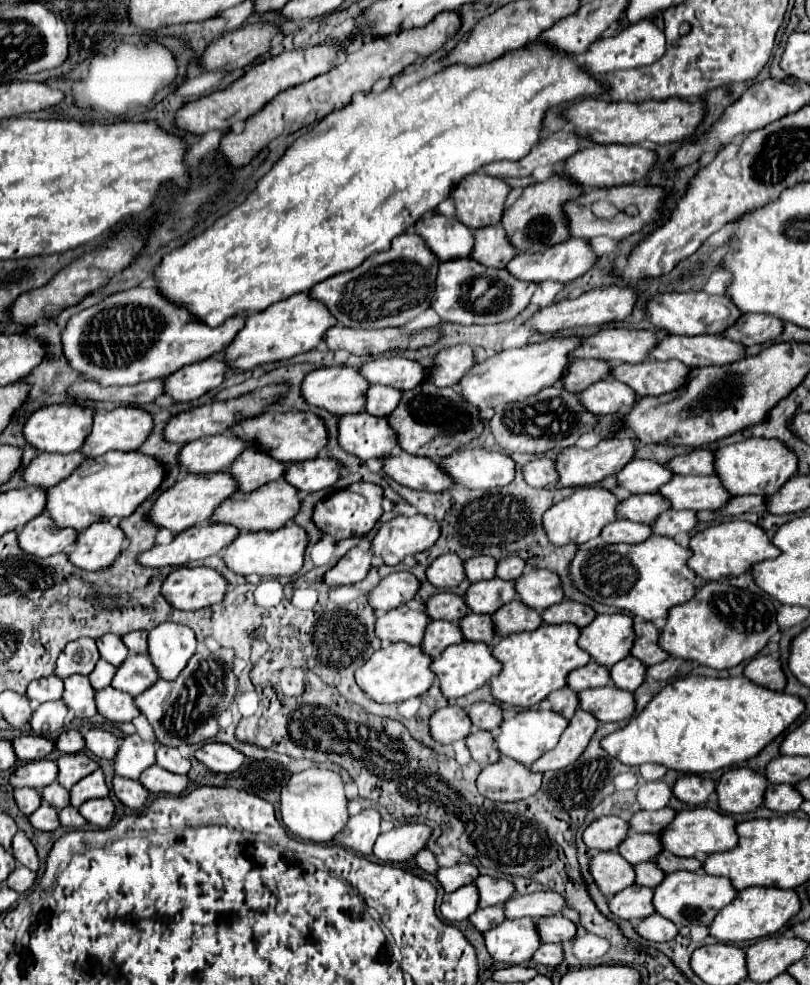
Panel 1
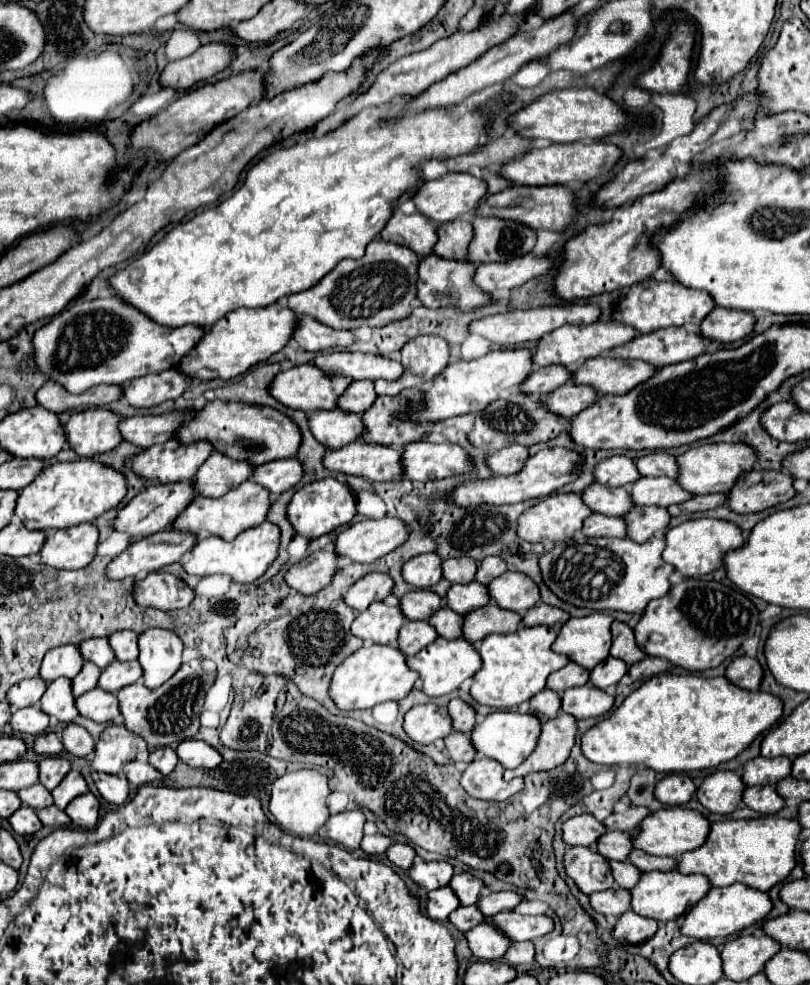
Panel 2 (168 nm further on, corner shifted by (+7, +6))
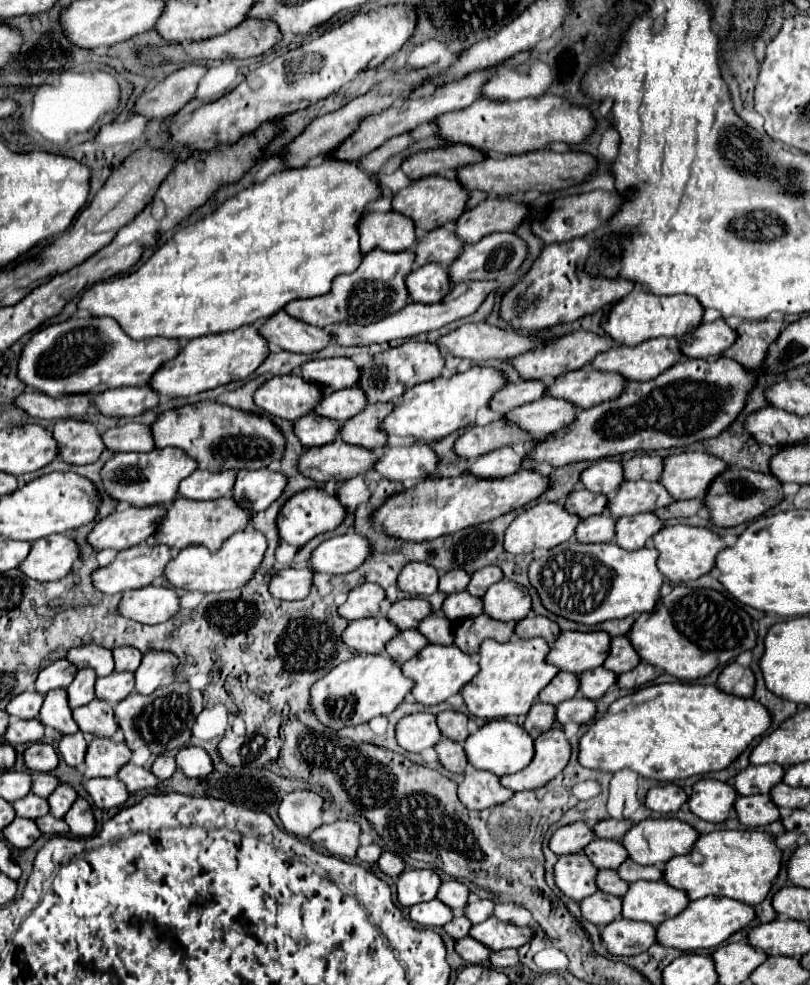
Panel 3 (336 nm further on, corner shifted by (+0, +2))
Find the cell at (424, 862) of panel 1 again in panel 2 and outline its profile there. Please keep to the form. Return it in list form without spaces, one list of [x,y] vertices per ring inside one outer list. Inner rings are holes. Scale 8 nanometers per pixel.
[[[391,844],[391,846],[385,850],[385,854],[387,854],[387,858],[389,858],[395,866],[399,866],[399,868],[403,868],[403,870],[411,868],[413,858],[415,858],[415,850],[413,850],[409,844]]]

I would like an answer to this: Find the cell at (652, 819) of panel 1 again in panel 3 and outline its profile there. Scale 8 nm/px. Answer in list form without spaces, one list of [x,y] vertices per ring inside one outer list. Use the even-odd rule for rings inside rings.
[[[602,820],[594,826],[594,834],[596,838],[610,838],[610,840],[622,840],[622,836],[634,826],[632,820]]]

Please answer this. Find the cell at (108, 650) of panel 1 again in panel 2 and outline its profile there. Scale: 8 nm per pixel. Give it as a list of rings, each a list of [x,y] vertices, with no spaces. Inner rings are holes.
[[[89,638],[79,644],[79,652],[81,652],[83,660],[89,660],[89,662],[97,664],[99,668],[105,668],[107,664],[111,664],[115,660],[107,638]]]

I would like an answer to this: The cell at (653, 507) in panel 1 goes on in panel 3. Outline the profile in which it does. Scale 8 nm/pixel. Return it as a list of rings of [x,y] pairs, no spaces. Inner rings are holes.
[[[578,486],[564,502],[564,508],[578,514],[580,518],[602,514],[606,506],[608,506],[608,496],[590,492],[590,490],[582,488],[582,486]]]

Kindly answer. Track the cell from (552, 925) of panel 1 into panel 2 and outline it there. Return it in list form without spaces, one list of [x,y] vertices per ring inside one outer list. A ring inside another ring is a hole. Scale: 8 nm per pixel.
[[[503,912],[499,916],[483,918],[487,924],[495,924],[499,932],[503,932],[511,942],[525,942],[543,938],[553,930],[553,920],[549,916],[523,916],[517,912]]]

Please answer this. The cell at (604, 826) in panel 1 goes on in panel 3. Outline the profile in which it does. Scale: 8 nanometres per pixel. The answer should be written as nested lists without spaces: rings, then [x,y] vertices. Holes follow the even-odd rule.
[[[574,822],[558,828],[550,838],[550,850],[558,856],[582,852],[594,840],[594,832],[586,822]]]

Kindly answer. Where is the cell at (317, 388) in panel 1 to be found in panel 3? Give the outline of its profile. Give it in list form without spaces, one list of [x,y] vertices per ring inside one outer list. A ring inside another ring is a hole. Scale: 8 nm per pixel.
[[[298,374],[274,376],[254,394],[254,402],[272,416],[288,418],[292,422],[300,416],[312,414],[320,394],[316,394],[316,384],[306,382]]]

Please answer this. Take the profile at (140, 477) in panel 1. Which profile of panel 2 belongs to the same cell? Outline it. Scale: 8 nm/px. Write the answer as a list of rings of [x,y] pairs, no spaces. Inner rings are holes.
[[[95,460],[61,462],[43,468],[31,484],[21,488],[15,514],[29,530],[59,530],[81,522],[93,522],[103,512],[115,508],[125,496],[125,478]]]

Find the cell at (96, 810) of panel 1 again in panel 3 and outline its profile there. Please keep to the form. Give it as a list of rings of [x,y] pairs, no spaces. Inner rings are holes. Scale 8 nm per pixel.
[[[78,798],[74,802],[74,806],[70,808],[70,812],[66,814],[64,820],[70,824],[70,832],[76,836],[90,836],[96,830],[92,806],[84,798]]]

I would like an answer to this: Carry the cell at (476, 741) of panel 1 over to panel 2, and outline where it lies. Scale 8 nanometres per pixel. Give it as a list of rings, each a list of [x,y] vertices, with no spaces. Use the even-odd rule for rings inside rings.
[[[451,732],[445,738],[445,750],[449,752],[451,762],[471,762],[477,756],[473,744],[469,742],[469,736],[459,732]]]

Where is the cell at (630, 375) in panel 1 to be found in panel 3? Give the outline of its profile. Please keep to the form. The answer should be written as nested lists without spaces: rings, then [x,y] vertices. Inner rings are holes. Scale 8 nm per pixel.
[[[584,366],[580,370],[558,376],[556,382],[548,386],[548,394],[570,400],[582,410],[592,408],[604,400],[614,400],[614,396],[620,396],[624,388],[624,376],[614,372],[598,372],[594,366]]]

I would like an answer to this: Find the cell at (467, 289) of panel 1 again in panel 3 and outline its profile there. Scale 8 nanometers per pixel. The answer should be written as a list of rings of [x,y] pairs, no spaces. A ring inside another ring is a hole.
[[[438,262],[416,268],[406,276],[406,286],[410,288],[410,298],[422,304],[436,304],[452,290],[452,280],[446,268]]]

